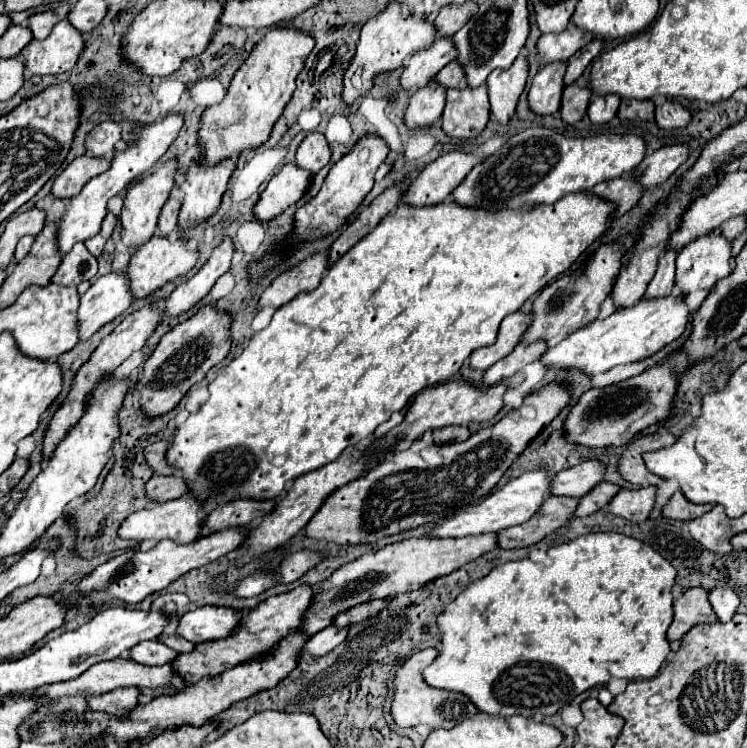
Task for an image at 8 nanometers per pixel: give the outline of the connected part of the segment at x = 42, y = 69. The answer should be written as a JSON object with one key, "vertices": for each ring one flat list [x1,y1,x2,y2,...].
{"vertices":[[65,18,45,40,33,40,23,48,25,66,31,74,61,74,71,70,81,52,85,50,85,38,71,26,71,22]]}

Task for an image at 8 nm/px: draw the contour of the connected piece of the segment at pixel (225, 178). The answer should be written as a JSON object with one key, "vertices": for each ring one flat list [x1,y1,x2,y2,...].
{"vertices":[[223,160,213,168,189,168,187,176,179,184,183,192,183,204,179,212,181,230,189,230,209,220,219,210,233,168,233,160]]}

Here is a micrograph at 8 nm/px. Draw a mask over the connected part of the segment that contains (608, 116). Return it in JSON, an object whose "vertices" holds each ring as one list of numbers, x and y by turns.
{"vertices":[[593,96,589,104,589,120,593,124,603,124,615,118,617,108,619,108,619,96]]}

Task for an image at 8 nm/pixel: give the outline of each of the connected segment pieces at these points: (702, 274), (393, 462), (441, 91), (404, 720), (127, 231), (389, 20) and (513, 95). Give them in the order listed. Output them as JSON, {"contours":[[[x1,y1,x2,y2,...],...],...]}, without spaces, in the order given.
{"contours":[[[707,234,687,244,677,254,675,288,681,296,695,290,711,290,721,278,729,276,731,244,717,234]],[[559,384,541,388,539,392,527,396,521,408,507,412,495,426,471,434,467,442,445,444,441,448,441,466,431,466,423,460,421,450,425,444,421,440,413,442,411,446,397,450,393,458,379,462,379,466,371,468,365,476,329,494,303,530,315,540,355,546,375,544,381,538,407,532,423,524,443,522,443,518,451,518,451,514,457,514,463,506,471,506,471,502,485,498,535,434,539,434,541,428,567,406,567,402,569,392]],[[429,82,425,88,417,90,411,96,409,108,405,110,405,126,409,130,431,128,443,112,445,106,445,88]],[[427,648,421,650,417,654,413,654,399,670,397,670,397,694,391,706,393,718,399,726,417,726,417,724,427,724,431,728,453,728,459,722,473,718,479,714,479,708,465,696,465,694,457,694,457,692,447,692,441,688,433,688,427,686,427,682,423,682,423,670,425,666,429,666,435,658,439,656,439,652,435,648]],[[169,160,161,170,157,170,155,174,149,174,145,176,137,186,129,188,127,194,125,194,125,204,123,204,123,210,121,210,121,242,127,246,127,248,139,248,143,242,147,242,147,238,153,238,155,230,157,230,157,216,163,208,163,204,167,202,169,198,169,192,175,184,175,166,177,166,177,160]],[[391,2,385,12,381,12,377,18,369,20,363,30,361,30,361,38,357,42,357,50,355,56,351,58,347,70,343,72,343,92,341,92,341,100,351,106,357,98,365,96,371,88,377,76,381,74,389,74,393,70,397,70,399,66,403,66,403,62,407,58,411,58,411,54,417,54,419,50,425,50,427,46,433,44,435,40,435,28,433,22,425,20,423,16,413,18,401,16,401,8,397,2]],[[519,56,509,70,493,70,487,78,491,116,499,124,507,124,515,112,517,100,525,88,527,62]]]}

